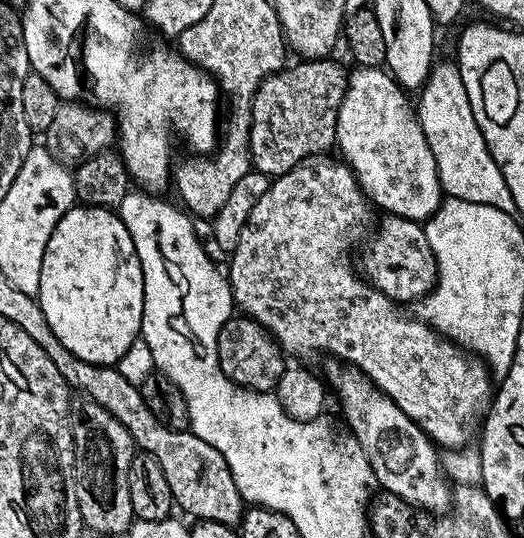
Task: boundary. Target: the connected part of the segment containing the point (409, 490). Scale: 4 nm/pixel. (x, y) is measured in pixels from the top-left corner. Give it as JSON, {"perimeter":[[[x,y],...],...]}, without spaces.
{"perimeter":[[[336,358],[326,359],[324,377],[328,385],[337,391],[341,410],[349,423],[352,439],[359,442],[360,449],[371,463],[376,485],[388,495],[397,496],[406,504],[426,513],[443,516],[452,509],[452,485],[441,470],[443,462],[429,436],[421,429],[367,374],[351,364]]]}

